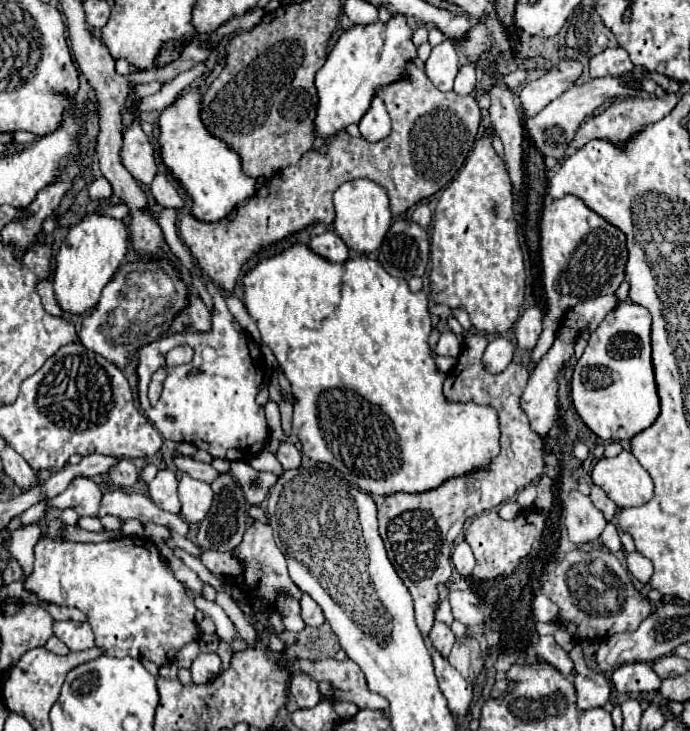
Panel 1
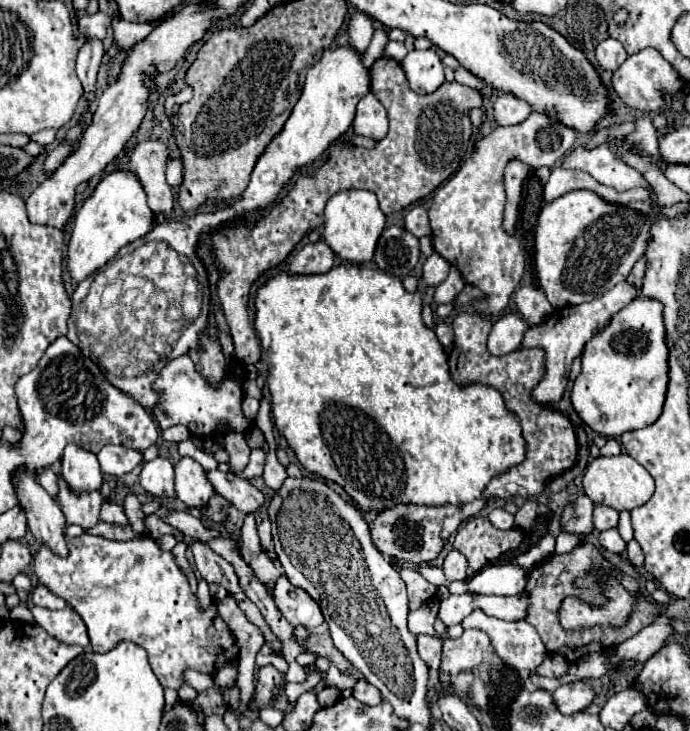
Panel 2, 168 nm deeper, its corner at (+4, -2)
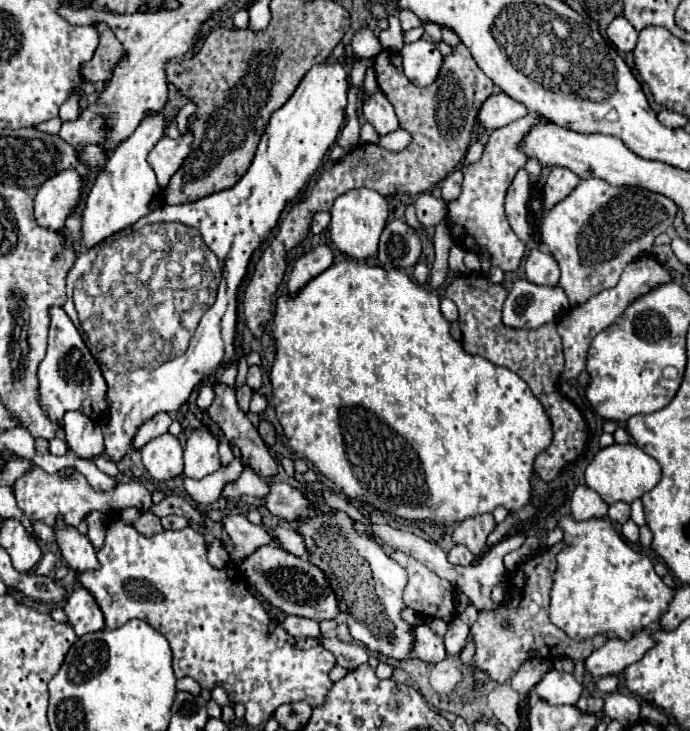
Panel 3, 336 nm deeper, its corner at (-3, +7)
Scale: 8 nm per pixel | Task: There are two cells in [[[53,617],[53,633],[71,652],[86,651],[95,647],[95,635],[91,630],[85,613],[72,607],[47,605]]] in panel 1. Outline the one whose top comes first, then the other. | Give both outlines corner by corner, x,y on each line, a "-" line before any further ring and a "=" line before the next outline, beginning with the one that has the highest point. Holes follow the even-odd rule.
53,604
47,605
46,608
54,621
75,621
79,623
88,622
85,613
79,611
79,609
=
54,621
53,633
71,652
86,651
95,647
95,635
88,622

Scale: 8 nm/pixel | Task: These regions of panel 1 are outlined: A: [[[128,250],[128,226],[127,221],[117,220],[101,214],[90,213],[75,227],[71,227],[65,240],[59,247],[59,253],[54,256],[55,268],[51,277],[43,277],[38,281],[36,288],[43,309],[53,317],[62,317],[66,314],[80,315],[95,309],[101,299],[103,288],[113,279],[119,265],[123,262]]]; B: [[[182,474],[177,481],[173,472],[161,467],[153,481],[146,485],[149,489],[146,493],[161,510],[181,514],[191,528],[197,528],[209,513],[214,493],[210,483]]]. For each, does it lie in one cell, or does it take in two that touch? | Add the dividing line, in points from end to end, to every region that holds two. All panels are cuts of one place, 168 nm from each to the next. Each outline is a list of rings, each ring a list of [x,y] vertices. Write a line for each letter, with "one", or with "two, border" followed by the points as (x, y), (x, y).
A: two, border (51, 277), (56, 304), (64, 315)
B: two, border (178, 481), (177, 495), (181, 506), (181, 513)

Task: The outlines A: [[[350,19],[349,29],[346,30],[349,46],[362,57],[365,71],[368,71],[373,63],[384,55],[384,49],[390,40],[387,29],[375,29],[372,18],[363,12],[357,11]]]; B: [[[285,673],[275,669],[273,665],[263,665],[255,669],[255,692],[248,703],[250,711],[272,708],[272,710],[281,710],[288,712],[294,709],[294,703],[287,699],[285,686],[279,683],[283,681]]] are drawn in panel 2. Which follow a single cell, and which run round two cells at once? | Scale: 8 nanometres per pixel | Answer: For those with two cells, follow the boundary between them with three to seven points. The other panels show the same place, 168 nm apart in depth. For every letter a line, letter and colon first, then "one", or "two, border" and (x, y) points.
A: two, border (375, 29), (364, 51), (363, 58)
B: one

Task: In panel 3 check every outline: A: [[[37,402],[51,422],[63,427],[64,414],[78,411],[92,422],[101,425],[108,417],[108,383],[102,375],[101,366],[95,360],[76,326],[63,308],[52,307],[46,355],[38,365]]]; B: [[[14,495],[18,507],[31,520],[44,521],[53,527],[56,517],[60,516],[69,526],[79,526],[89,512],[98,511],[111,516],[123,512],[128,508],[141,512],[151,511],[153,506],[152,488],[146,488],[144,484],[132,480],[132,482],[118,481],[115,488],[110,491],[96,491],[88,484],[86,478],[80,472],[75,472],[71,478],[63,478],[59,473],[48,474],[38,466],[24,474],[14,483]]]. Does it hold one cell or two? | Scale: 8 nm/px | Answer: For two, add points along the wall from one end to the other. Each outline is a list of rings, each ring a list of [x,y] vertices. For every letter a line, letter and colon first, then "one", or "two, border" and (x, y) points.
A: one
B: one

